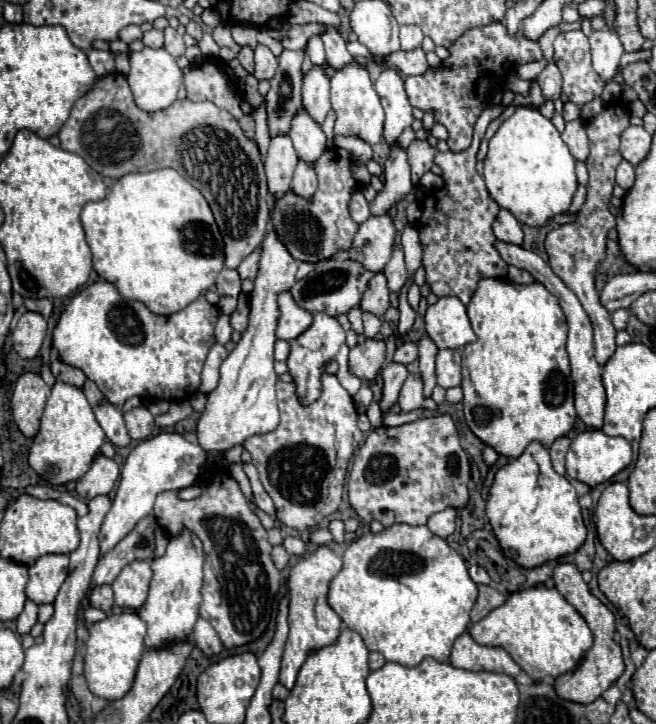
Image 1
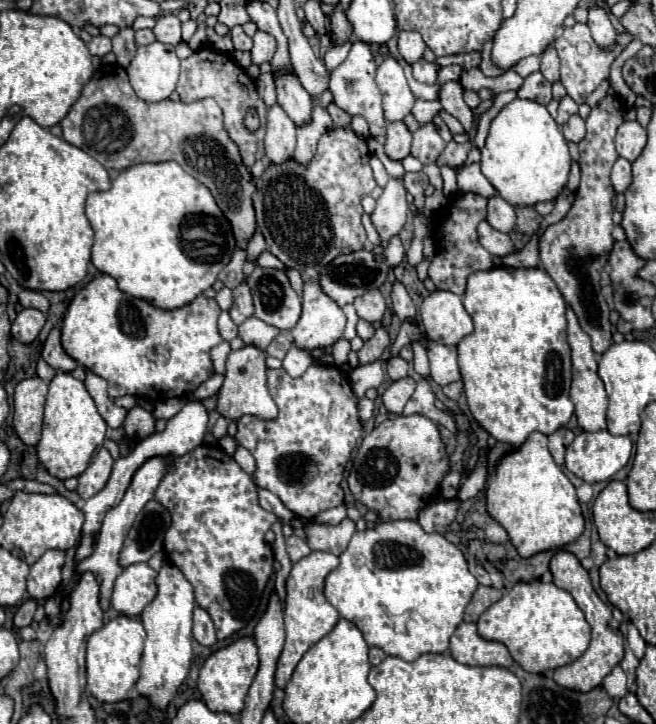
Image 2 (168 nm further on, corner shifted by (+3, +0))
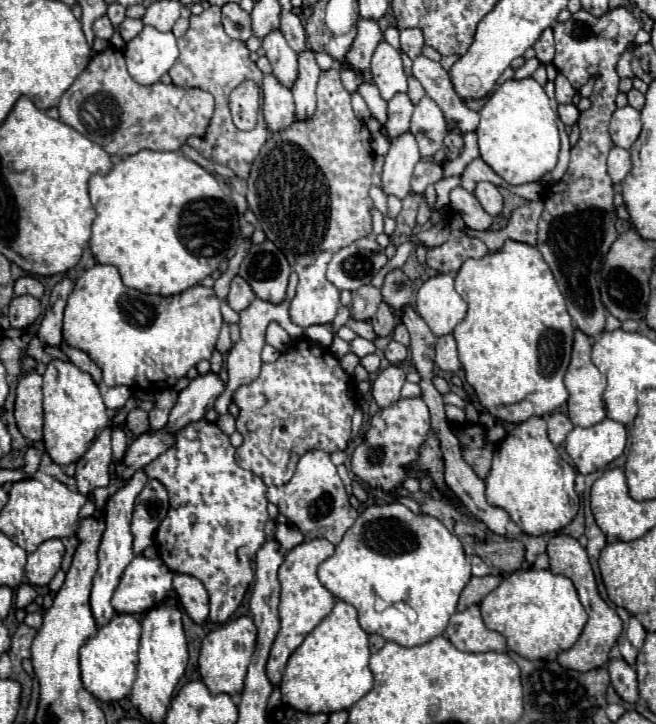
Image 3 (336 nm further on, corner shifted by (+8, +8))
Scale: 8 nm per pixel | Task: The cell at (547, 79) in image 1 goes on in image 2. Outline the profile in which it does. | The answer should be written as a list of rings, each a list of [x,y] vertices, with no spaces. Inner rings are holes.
[[[549,46],[541,54],[541,74],[549,82],[557,82],[559,80],[559,56],[557,56],[557,50],[553,46]]]

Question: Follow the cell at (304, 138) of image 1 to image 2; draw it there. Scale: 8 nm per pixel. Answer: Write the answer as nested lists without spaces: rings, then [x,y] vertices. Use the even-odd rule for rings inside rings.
[[[279,72],[277,74],[277,104],[289,114],[295,124],[303,124],[311,118],[311,96],[305,92],[295,72]]]

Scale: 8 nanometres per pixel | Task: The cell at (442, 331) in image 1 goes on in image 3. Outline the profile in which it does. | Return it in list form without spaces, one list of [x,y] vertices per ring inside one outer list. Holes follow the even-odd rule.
[[[436,274],[416,294],[416,310],[434,336],[452,334],[466,316],[466,302],[454,290],[454,276]]]

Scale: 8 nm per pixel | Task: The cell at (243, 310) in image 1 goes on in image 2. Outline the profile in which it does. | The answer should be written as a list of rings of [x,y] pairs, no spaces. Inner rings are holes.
[[[241,282],[235,290],[233,290],[233,296],[235,296],[235,302],[229,310],[231,314],[231,320],[235,324],[241,324],[245,322],[249,316],[253,316],[253,300],[251,300],[251,292],[249,292],[249,286],[245,282]]]

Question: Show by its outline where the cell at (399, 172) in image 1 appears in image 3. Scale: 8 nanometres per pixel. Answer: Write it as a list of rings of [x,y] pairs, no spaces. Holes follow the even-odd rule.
[[[406,94],[394,96],[388,102],[388,120],[384,124],[388,138],[398,138],[404,132],[408,132],[412,110],[414,110],[414,104],[410,102],[410,98]]]

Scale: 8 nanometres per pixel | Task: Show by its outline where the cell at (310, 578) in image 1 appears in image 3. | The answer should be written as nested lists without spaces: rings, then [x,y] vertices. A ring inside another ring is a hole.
[[[324,538],[308,540],[308,542],[302,542],[296,548],[292,548],[286,554],[286,558],[278,570],[278,580],[282,584],[282,596],[280,596],[278,607],[280,630],[274,640],[274,646],[270,650],[268,664],[266,664],[266,674],[272,684],[280,682],[288,656],[304,642],[304,636],[308,636],[334,608],[334,602],[336,602],[334,596],[320,584],[320,580],[316,576],[318,566],[332,554],[334,554],[334,546],[328,540],[324,540]]]

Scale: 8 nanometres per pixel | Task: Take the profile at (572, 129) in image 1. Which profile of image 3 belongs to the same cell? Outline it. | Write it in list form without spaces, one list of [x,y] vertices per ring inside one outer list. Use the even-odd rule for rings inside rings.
[[[560,104],[558,116],[566,126],[574,126],[578,122],[578,108],[574,104]]]

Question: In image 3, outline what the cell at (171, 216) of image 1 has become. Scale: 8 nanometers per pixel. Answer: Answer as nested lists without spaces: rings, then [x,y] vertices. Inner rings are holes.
[[[140,150],[138,154],[120,160],[106,176],[94,174],[88,184],[88,194],[96,210],[90,238],[94,258],[100,264],[116,266],[128,288],[146,294],[174,296],[196,286],[218,268],[240,234],[230,190],[224,188],[208,170],[180,152]]]

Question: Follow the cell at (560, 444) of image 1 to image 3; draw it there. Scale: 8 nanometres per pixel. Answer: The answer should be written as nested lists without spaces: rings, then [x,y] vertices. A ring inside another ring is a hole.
[[[554,412],[554,414],[548,414],[546,416],[546,422],[548,422],[548,438],[554,446],[560,446],[568,432],[574,428],[574,424],[568,420],[568,416],[564,416],[562,412]]]

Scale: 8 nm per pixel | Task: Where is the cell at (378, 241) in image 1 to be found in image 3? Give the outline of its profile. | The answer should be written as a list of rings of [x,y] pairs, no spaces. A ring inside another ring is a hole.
[[[410,132],[390,140],[390,152],[386,154],[384,172],[382,172],[382,190],[388,196],[406,198],[410,192],[410,178],[412,170],[420,160],[418,144]]]

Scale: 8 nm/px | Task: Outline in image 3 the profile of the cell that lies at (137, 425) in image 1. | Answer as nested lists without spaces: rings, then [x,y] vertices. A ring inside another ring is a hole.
[[[134,408],[128,412],[126,416],[126,428],[132,432],[132,434],[144,434],[150,430],[150,422],[148,422],[148,414],[142,410],[142,408]]]

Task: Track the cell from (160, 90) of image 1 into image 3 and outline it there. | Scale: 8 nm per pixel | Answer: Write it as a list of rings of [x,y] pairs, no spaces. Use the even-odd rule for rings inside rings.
[[[146,26],[136,38],[126,44],[128,74],[142,86],[160,82],[178,58],[176,38],[172,32],[158,32]]]

